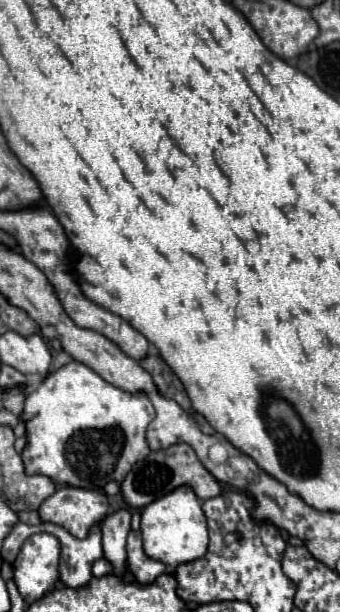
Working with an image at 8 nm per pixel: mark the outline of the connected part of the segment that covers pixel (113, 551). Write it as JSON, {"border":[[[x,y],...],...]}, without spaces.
{"border":[[[121,508],[117,512],[111,512],[101,522],[103,532],[103,556],[113,564],[113,570],[123,574],[125,570],[125,540],[131,530],[131,512],[127,508]]]}

